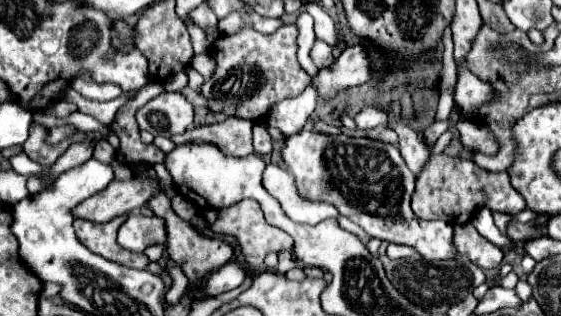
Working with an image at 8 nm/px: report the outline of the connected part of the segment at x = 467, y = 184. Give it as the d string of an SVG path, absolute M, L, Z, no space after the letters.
M445 154L431 156L427 166L417 178L417 188L411 200L411 208L421 220L445 220L449 224L465 224L471 214L481 208L499 212L499 186L511 186L507 172L487 172L471 160L451 158Z

